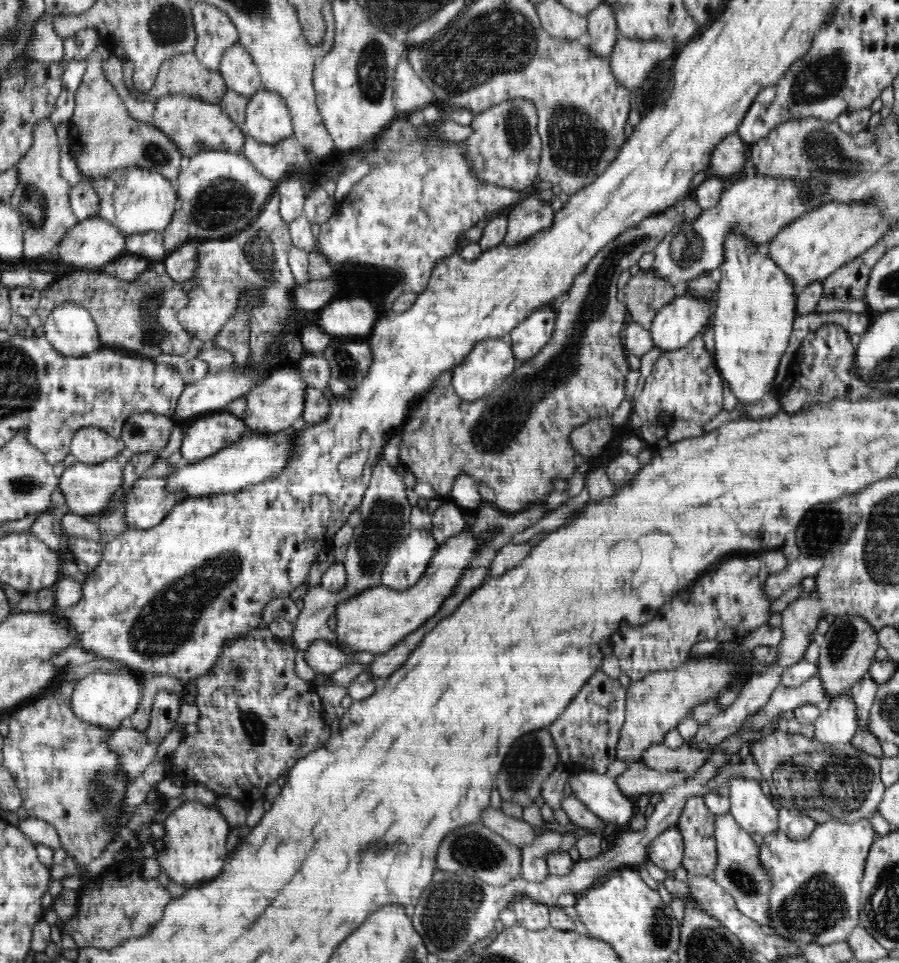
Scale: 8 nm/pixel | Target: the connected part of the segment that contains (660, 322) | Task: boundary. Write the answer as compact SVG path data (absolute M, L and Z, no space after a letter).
M678 294L653 317L650 335L654 347L678 350L704 330L713 316L715 302L707 302L693 294Z

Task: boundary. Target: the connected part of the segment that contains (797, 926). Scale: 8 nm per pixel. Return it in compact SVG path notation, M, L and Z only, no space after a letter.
M868 818L854 822L828 821L817 823L815 829L801 841L790 840L782 831L770 832L758 846L761 870L768 875L768 915L773 924L771 932L781 938L802 944L829 945L844 942L859 926L861 880L870 846L877 836Z

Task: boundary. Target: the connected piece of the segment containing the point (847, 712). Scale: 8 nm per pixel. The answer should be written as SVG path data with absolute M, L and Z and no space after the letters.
M850 694L839 696L825 703L815 721L813 738L824 744L843 745L851 742L860 724L856 715L856 703Z

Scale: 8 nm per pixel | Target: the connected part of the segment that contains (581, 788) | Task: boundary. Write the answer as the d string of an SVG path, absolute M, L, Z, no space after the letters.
M573 773L569 776L570 791L595 815L607 823L628 825L637 813L637 804L618 788L616 782L605 774Z

